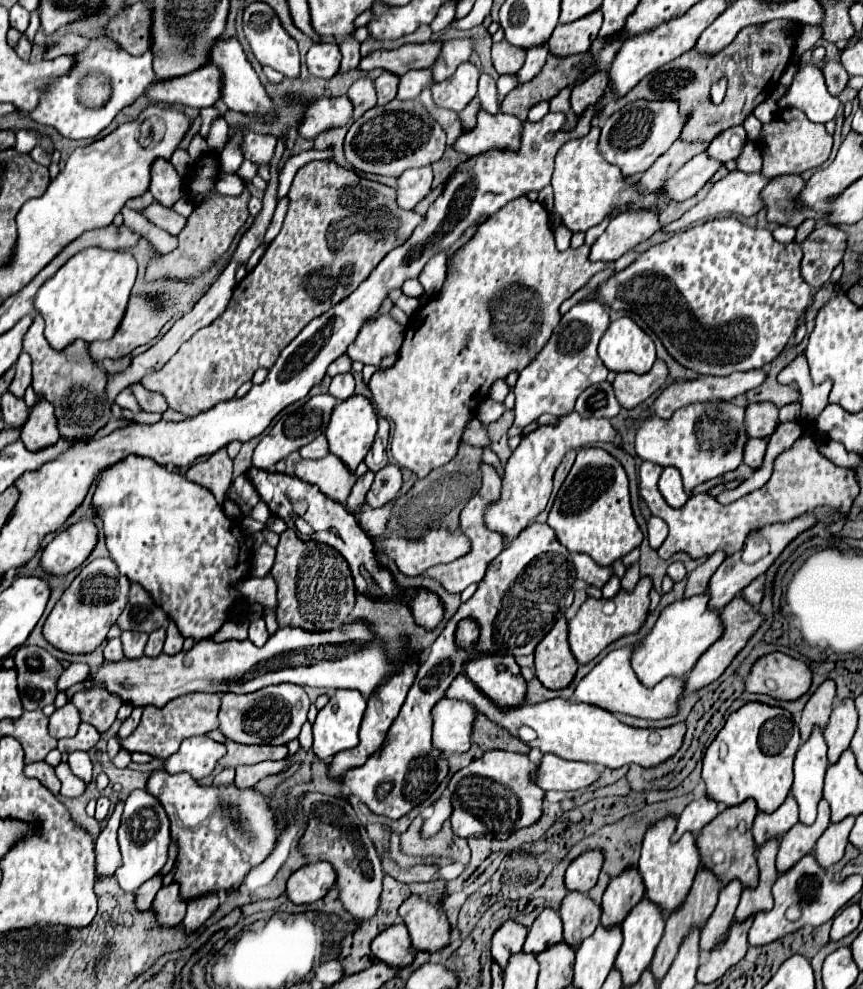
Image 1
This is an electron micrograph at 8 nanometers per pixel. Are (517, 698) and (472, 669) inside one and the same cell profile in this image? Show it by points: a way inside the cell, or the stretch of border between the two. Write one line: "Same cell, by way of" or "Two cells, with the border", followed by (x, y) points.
Same cell, by way of (504, 698)

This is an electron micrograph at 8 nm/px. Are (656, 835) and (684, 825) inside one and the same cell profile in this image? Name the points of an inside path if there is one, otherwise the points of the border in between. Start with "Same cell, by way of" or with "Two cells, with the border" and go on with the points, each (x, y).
Two cells, with the border (677, 818), (676, 830), (671, 838), (674, 843), (677, 843), (683, 834), (693, 833), (696, 835)

